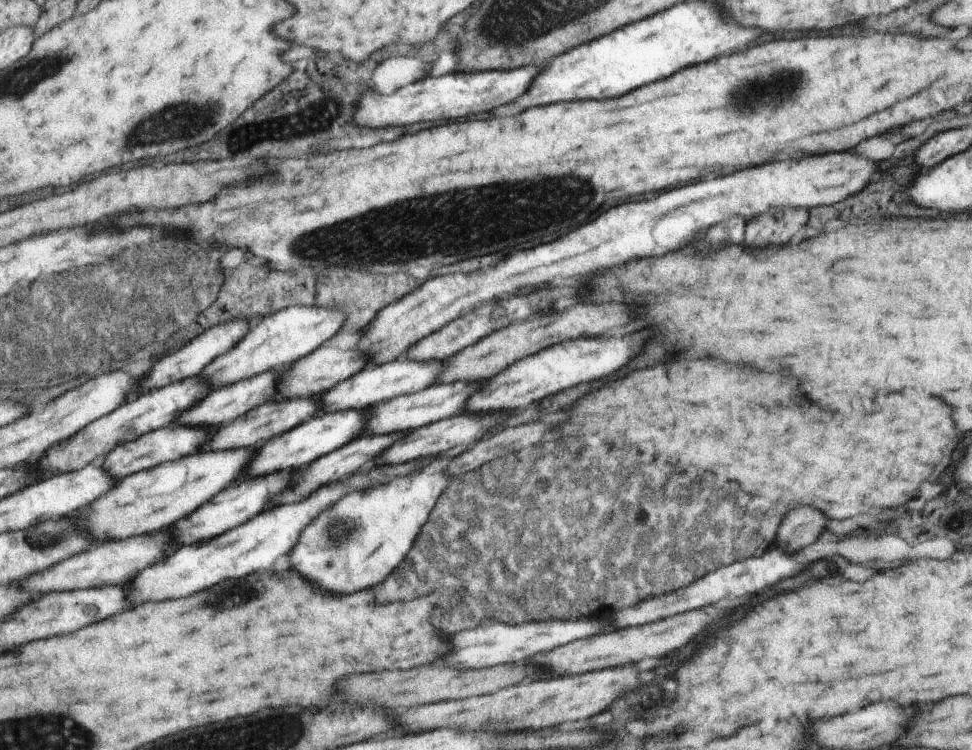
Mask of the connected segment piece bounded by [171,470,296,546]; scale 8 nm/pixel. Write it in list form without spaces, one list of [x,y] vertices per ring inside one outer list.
[[[296,470],[281,471],[267,475],[265,478],[253,477],[251,480],[243,480],[241,484],[235,482],[235,484],[227,486],[227,490],[219,492],[215,498],[211,498],[207,504],[203,504],[199,510],[195,510],[193,520],[191,520],[191,516],[187,516],[173,526],[171,534],[175,536],[175,542],[179,546],[185,546],[201,542],[201,540],[209,540],[209,538],[215,538],[227,530],[253,520],[253,516],[261,514],[267,508],[267,502],[271,500],[273,494],[275,496],[280,495],[292,485],[293,475],[296,475]]]

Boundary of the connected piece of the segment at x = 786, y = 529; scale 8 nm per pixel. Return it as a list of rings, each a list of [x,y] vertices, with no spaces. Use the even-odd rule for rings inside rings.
[[[805,506],[789,510],[789,514],[784,514],[778,522],[772,548],[798,551],[816,540],[825,528],[826,519],[821,512]]]

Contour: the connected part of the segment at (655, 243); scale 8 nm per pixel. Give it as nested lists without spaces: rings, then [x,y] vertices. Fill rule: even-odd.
[[[837,152],[837,154],[801,158],[799,162],[787,160],[787,162],[775,162],[775,164],[767,164],[767,166],[759,166],[759,168],[751,168],[751,170],[747,168],[747,170],[739,170],[739,172],[729,174],[729,176],[711,178],[711,180],[703,180],[703,182],[697,182],[691,186],[663,192],[663,194],[659,194],[647,202],[627,202],[627,204],[621,204],[617,208],[609,208],[607,212],[597,216],[593,222],[583,224],[581,228],[577,228],[577,230],[573,230],[573,232],[569,232],[569,234],[565,234],[565,236],[561,236],[549,244],[543,244],[543,246],[537,246],[531,250],[513,252],[503,262],[499,262],[499,266],[493,266],[487,272],[453,274],[453,276],[429,280],[425,286],[421,286],[413,294],[405,296],[401,302],[391,304],[385,310],[378,312],[377,316],[364,328],[365,331],[359,334],[360,339],[356,350],[361,350],[361,353],[365,352],[367,358],[371,358],[371,364],[375,364],[375,366],[381,366],[385,362],[393,362],[401,354],[405,354],[409,346],[417,344],[421,338],[441,330],[451,320],[459,318],[461,312],[481,304],[481,302],[491,302],[491,300],[495,300],[495,296],[499,298],[505,294],[513,294],[515,290],[519,290],[519,286],[521,288],[523,286],[543,286],[543,284],[567,286],[569,284],[567,280],[579,282],[579,280],[587,278],[587,274],[597,272],[605,266],[613,268],[613,266],[619,266],[631,258],[657,256],[657,254],[665,254],[669,250],[677,250],[683,244],[691,242],[699,230],[705,230],[705,228],[709,228],[709,226],[713,226],[725,218],[731,218],[731,214],[749,220],[749,218],[765,212],[765,208],[771,208],[771,206],[775,206],[775,208],[777,206],[811,208],[811,206],[819,206],[819,204],[835,204],[839,200],[858,193],[865,185],[868,185],[871,177],[877,176],[877,174],[873,174],[875,170],[877,170],[875,160],[853,156],[851,152],[847,152],[847,154]]]

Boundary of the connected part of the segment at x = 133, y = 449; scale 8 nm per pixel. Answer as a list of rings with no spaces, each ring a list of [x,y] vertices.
[[[173,426],[159,429],[159,432],[151,432],[151,434],[145,434],[141,440],[135,440],[135,442],[127,442],[127,448],[125,444],[119,446],[119,450],[113,450],[111,454],[106,456],[102,467],[115,478],[115,480],[123,480],[125,476],[131,476],[135,472],[139,472],[141,468],[147,470],[147,468],[153,468],[153,466],[159,466],[163,462],[169,462],[169,460],[179,460],[183,456],[189,456],[189,454],[195,454],[203,444],[205,440],[209,438],[211,434],[207,430],[197,430],[197,428],[173,428]]]

